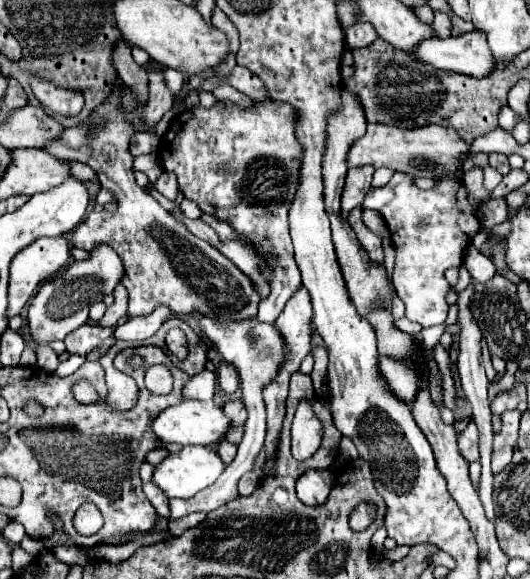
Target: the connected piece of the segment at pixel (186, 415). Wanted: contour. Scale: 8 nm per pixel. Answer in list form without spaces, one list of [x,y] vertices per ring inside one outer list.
[[[184,400],[176,406],[170,406],[166,410],[162,410],[154,420],[152,420],[152,432],[164,442],[178,442],[178,444],[210,444],[216,442],[218,438],[222,438],[228,428],[230,428],[230,420],[222,414],[222,406],[216,406],[212,400],[208,402],[198,402],[198,400]]]

